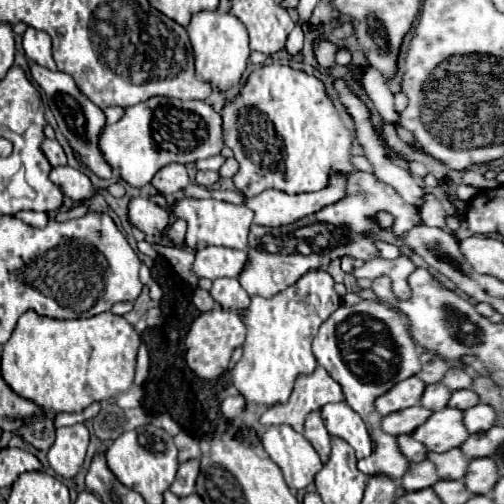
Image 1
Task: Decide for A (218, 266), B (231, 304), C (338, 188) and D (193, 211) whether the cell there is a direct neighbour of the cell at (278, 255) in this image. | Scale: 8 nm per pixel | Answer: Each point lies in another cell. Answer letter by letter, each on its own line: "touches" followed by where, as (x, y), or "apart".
A: touches (244, 265)
B: touches (242, 287)
C: touches (307, 214)
D: touches (247, 236)

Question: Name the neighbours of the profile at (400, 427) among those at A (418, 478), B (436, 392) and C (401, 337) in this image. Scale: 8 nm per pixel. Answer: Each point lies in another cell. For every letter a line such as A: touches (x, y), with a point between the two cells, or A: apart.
A: apart
B: touches (425, 407)
C: touches (384, 430)

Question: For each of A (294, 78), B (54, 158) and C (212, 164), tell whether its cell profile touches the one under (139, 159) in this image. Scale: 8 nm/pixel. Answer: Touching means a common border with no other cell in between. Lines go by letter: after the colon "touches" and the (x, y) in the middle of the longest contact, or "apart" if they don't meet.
A: touches (221, 131)
B: apart
C: touches (206, 157)

